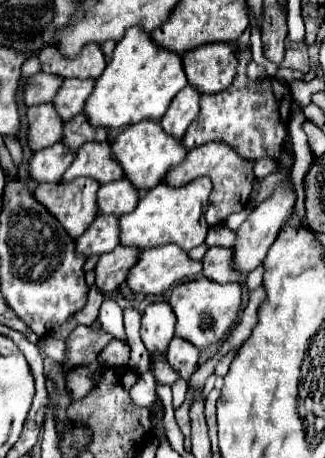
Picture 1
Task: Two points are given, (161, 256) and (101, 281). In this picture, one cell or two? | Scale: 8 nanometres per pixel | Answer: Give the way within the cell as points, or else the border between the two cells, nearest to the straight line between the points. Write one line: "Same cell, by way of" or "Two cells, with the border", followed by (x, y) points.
Two cells, with the border (127, 282), (128, 273), (130, 273), (132, 267), (134, 267), (134, 265), (136, 265), (136, 263), (138, 262), (141, 250)

